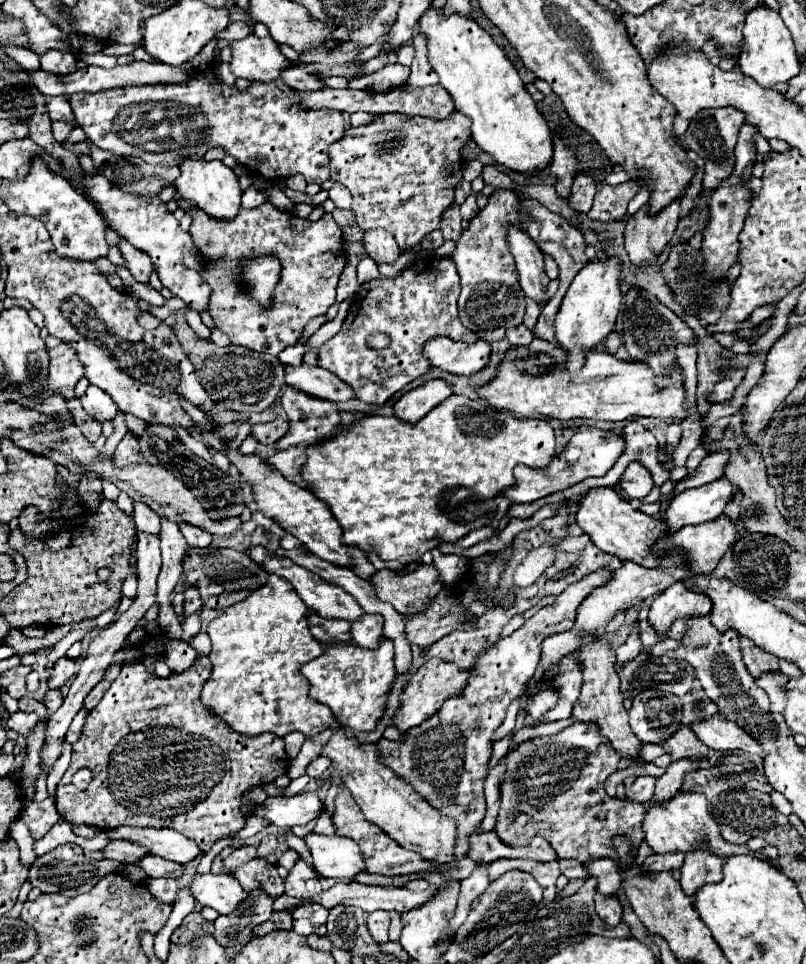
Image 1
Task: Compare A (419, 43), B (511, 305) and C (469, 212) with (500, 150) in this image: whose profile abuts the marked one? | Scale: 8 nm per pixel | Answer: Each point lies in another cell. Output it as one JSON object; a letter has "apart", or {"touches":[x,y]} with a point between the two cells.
{"A":{"touches":[427,54]},"B":"apart","C":"apart"}

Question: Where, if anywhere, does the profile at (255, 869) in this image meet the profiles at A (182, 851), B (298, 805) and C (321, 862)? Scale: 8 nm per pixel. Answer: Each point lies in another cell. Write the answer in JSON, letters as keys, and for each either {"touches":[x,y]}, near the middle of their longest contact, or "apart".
{"A":"apart","B":"apart","C":"apart"}

